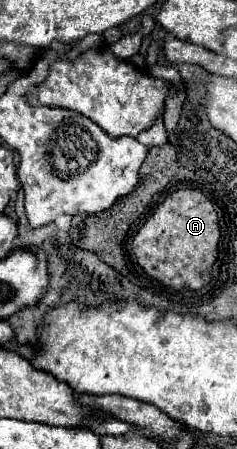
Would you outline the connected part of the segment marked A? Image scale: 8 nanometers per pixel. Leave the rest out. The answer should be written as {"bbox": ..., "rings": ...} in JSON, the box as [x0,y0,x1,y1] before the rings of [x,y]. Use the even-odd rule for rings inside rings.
{"bbox":[132,189,218,289],"rings":[[[178,189],[172,195],[168,195],[164,199],[164,203],[158,205],[158,209],[154,211],[156,221],[152,227],[152,233],[148,235],[148,223],[142,225],[142,229],[138,231],[138,235],[132,241],[132,251],[136,255],[138,265],[154,279],[158,279],[160,283],[164,283],[166,287],[174,287],[180,289],[184,285],[188,285],[190,289],[200,289],[206,283],[210,283],[212,279],[212,267],[218,259],[218,216],[214,205],[210,203],[210,199],[194,189]]]}

